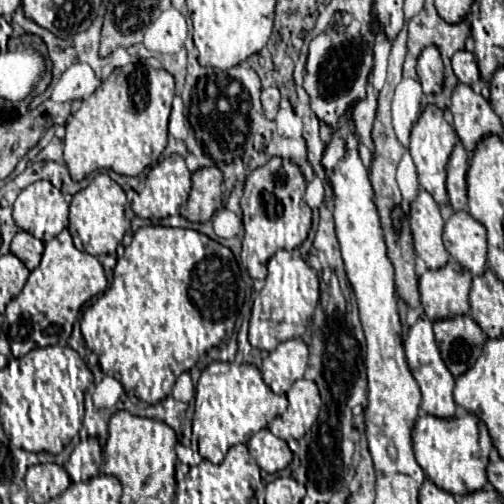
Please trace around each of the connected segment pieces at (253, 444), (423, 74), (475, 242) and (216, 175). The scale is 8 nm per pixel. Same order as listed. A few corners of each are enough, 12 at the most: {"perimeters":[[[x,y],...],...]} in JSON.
{"perimeters":[[[269,430],[247,442],[267,474],[283,470],[293,458],[287,442]],[[435,46],[421,52],[417,74],[425,94],[443,90],[443,62]],[[467,212],[445,222],[447,252],[473,276],[487,270],[485,226]],[[193,172],[183,208],[191,222],[207,222],[223,206],[223,174]]]}

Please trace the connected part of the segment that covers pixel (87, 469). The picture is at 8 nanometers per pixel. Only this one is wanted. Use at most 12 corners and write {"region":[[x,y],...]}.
{"region":[[95,438],[75,446],[65,470],[73,482],[99,474],[102,447]]}

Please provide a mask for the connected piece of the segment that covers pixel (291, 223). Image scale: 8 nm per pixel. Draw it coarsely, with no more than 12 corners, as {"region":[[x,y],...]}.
{"region":[[283,158],[249,174],[243,260],[265,280],[311,228],[305,178]]}

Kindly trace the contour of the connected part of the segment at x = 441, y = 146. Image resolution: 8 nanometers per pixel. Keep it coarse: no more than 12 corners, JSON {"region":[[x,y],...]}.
{"region":[[427,106],[409,152],[421,188],[449,206],[445,178],[457,134]]}

